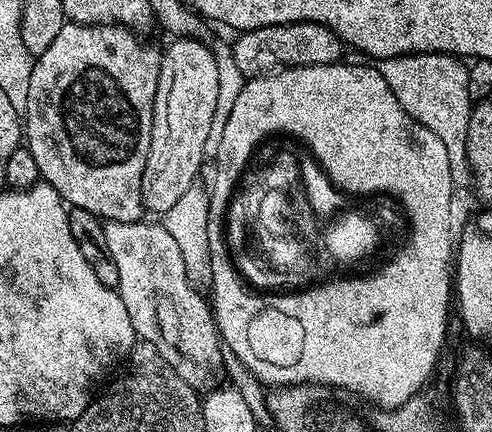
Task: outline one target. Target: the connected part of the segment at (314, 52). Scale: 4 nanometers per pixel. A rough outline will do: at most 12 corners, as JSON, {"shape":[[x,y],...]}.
{"shape":[[313,20],[241,31],[245,81],[334,64],[346,45]]}

